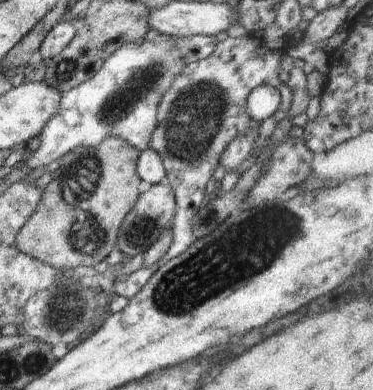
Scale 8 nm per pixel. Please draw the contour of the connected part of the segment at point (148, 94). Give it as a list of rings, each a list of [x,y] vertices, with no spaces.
[[[159,34],[152,40],[141,38],[123,44],[91,79],[63,93],[60,113],[45,124],[39,135],[39,149],[25,165],[38,174],[49,163],[58,161],[75,148],[94,148],[110,137],[122,139],[140,152],[149,148],[158,124],[157,105],[187,65],[175,43],[176,36]]]

